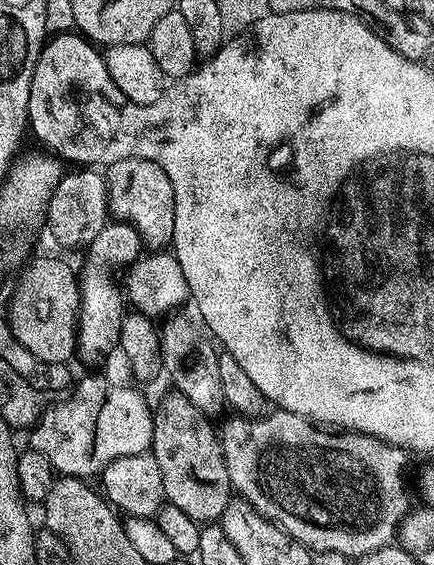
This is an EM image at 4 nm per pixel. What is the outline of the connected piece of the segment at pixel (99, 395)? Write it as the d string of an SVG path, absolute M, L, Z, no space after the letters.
M85 377L64 401L49 406L28 430L28 448L39 451L58 474L93 479L123 455L150 452L154 410L140 392L116 385L105 377Z

